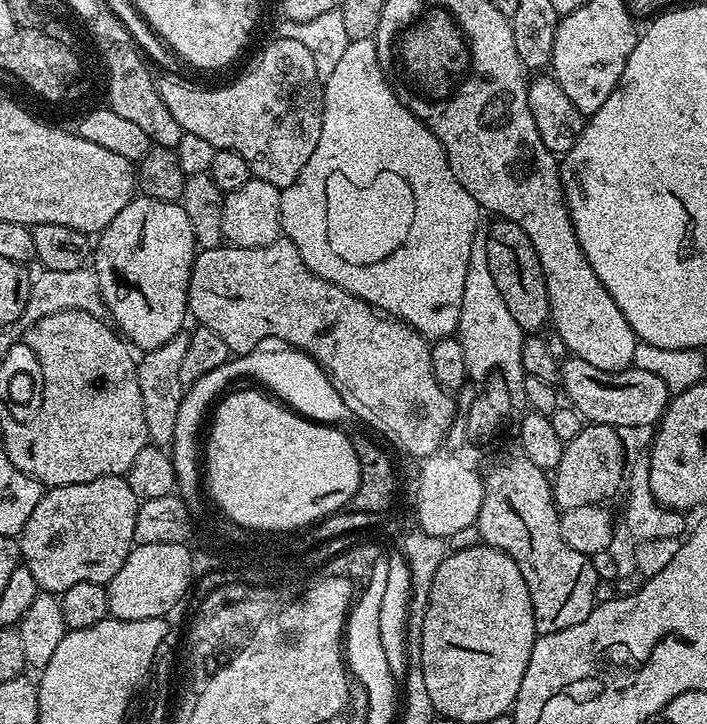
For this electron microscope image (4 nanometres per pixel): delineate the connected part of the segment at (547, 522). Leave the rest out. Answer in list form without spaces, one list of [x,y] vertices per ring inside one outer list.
[[[523,454],[517,456],[500,456],[488,468],[488,473],[483,473],[484,498],[482,500],[481,509],[478,510],[477,518],[474,523],[475,530],[480,531],[480,536],[485,545],[490,548],[497,548],[499,552],[505,552],[508,557],[518,566],[518,570],[522,574],[522,578],[526,582],[528,592],[532,596],[532,612],[536,615],[536,630],[541,636],[557,632],[558,630],[566,630],[570,626],[578,626],[578,622],[582,622],[592,613],[593,608],[598,603],[598,595],[596,596],[596,584],[598,585],[598,577],[592,565],[592,557],[584,556],[578,550],[574,550],[570,546],[566,546],[566,542],[562,538],[562,530],[560,529],[560,512],[556,507],[556,500],[552,497],[552,485],[550,483],[549,473],[543,472],[540,464],[530,462],[530,458]]]

